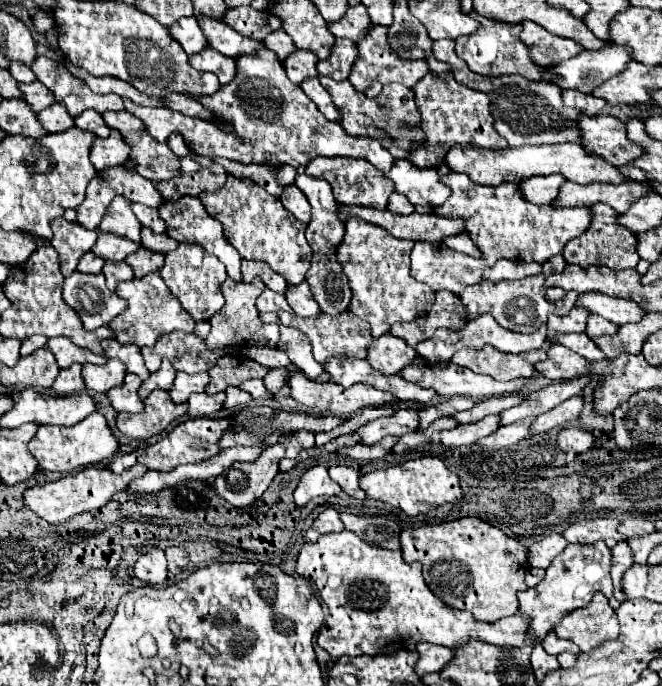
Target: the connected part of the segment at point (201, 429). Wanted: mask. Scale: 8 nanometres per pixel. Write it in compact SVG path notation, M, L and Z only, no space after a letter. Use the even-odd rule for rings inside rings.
M190 419L188 421L188 427L186 427L186 421L176 425L172 433L168 433L166 437L162 437L158 443L154 443L154 451L152 453L142 453L142 451L134 451L130 455L122 455L120 459L114 459L108 463L108 467L116 474L122 474L124 469L128 469L134 461L138 463L144 463L148 465L150 469L156 469L156 471L170 471L174 469L176 465L180 463L196 463L196 461L206 461L216 453L216 445L220 441L220 437L224 433L232 433L236 429L234 421L232 419Z

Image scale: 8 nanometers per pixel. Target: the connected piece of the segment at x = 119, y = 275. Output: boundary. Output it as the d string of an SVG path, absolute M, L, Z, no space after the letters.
M104 263L104 269L102 269L104 277L106 277L106 283L112 291L116 291L118 283L120 281L128 281L128 279L134 279L132 275L132 267L128 267L128 263Z

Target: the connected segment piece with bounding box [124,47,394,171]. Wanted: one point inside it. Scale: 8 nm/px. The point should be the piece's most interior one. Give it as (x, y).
(274, 122)

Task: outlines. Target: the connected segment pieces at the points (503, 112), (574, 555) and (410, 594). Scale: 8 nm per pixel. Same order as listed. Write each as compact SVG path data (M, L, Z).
M438 39L432 45L432 55L448 63L452 67L452 73L458 83L482 91L488 95L492 103L492 115L496 117L496 131L508 141L510 147L520 145L546 145L546 143L578 143L578 129L574 127L574 121L578 119L576 109L564 107L560 99L560 87L544 81L528 81L520 75L508 75L508 77L484 77L472 73L462 59L454 53L454 41L452 39Z
M604 541L592 545L566 545L566 549L546 569L546 577L536 587L518 593L520 613L532 617L530 623L532 635L536 639L544 639L544 635L552 631L554 623L558 623L566 613L590 603L596 591L602 591L610 599L614 591L610 567L612 567L612 555Z
M352 531L326 533L320 535L316 543L304 543L298 559L296 573L312 583L320 599L330 607L330 619L318 631L316 643L328 651L332 657L358 657L358 655L380 655L380 653L396 653L398 649L416 649L418 641L428 641L444 647L458 647L468 643L468 637L476 633L476 637L484 643L492 643L498 647L532 647L536 639L528 635L528 619L516 613L508 619L500 619L496 623L480 623L468 615L468 611L456 611L454 607L444 605L424 583L420 563L404 563L400 551L388 551L380 547L372 547L364 543Z

